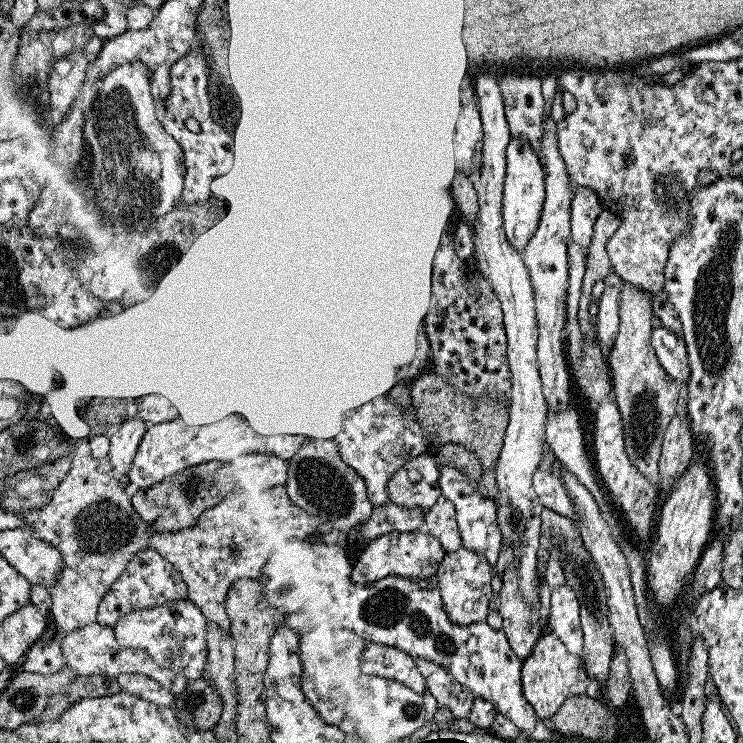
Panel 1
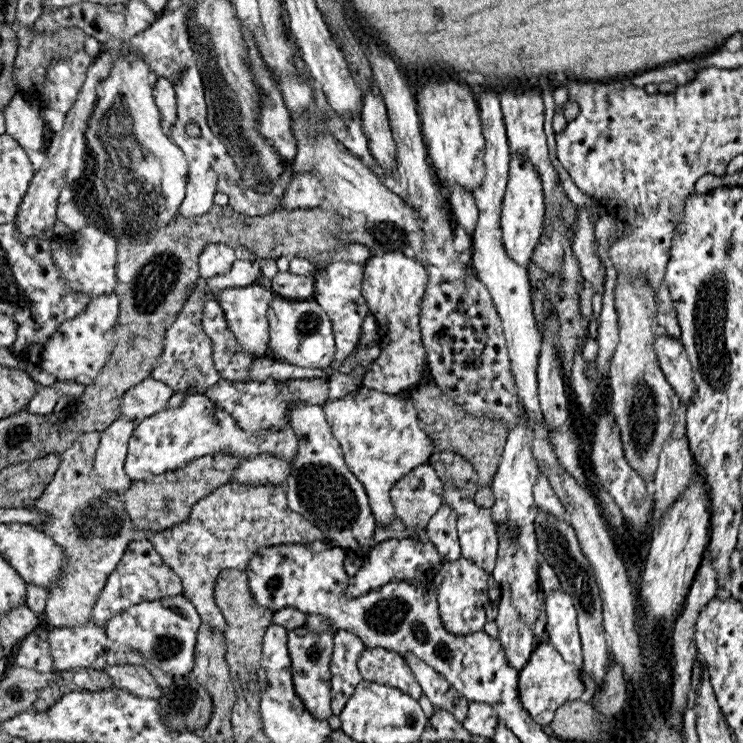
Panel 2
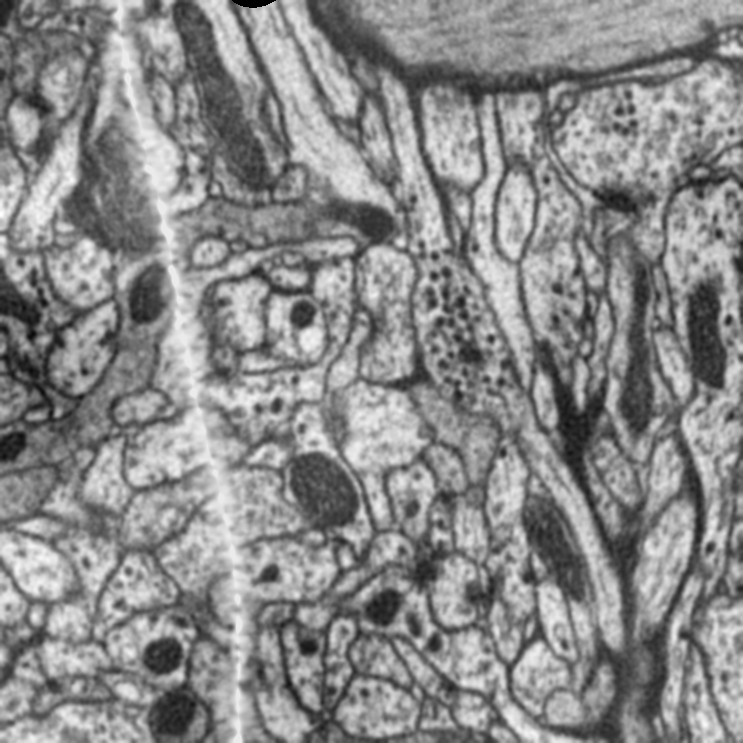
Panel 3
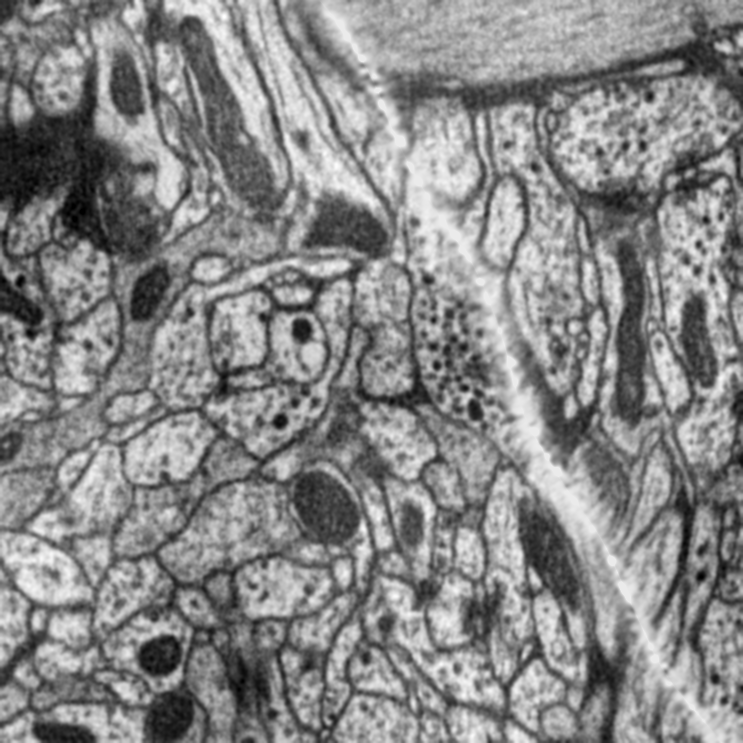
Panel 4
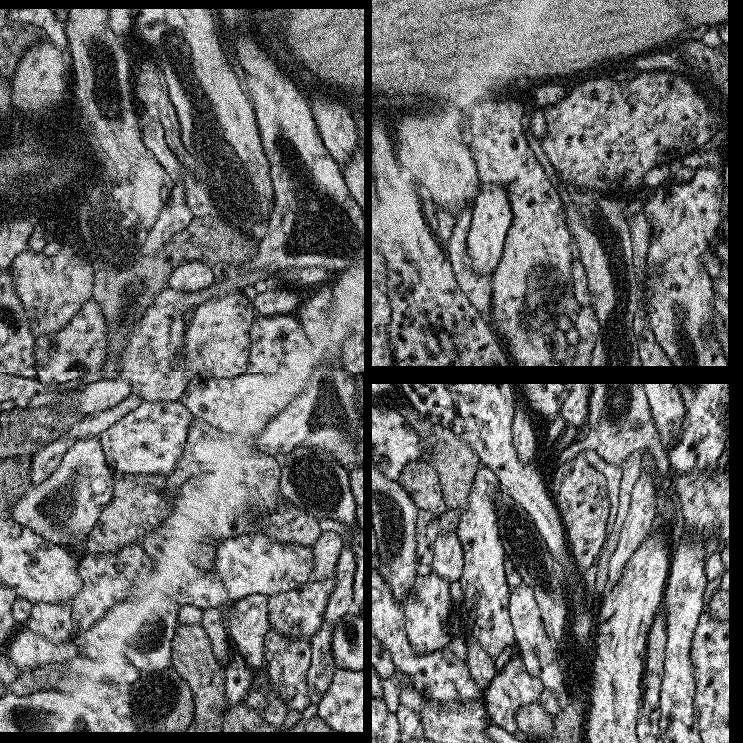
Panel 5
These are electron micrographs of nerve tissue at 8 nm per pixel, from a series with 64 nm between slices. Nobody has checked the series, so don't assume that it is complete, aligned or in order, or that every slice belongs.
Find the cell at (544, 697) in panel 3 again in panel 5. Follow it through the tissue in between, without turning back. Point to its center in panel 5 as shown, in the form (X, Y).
(513, 688)

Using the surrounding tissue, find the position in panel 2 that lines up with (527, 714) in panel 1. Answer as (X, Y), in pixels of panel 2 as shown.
(531, 721)

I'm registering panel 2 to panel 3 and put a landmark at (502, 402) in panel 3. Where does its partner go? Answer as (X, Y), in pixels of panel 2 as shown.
(503, 410)

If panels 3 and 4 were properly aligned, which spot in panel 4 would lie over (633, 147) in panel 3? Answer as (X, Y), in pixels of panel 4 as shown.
(630, 148)

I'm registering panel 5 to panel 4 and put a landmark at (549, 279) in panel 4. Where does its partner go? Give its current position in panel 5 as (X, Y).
(541, 275)

